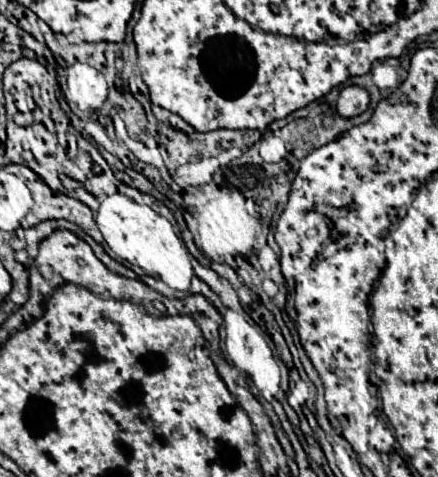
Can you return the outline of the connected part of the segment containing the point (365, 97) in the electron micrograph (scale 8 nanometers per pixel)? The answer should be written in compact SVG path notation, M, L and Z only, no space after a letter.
M349 85L339 93L337 99L337 113L341 117L355 117L361 115L369 105L369 91L359 85Z

